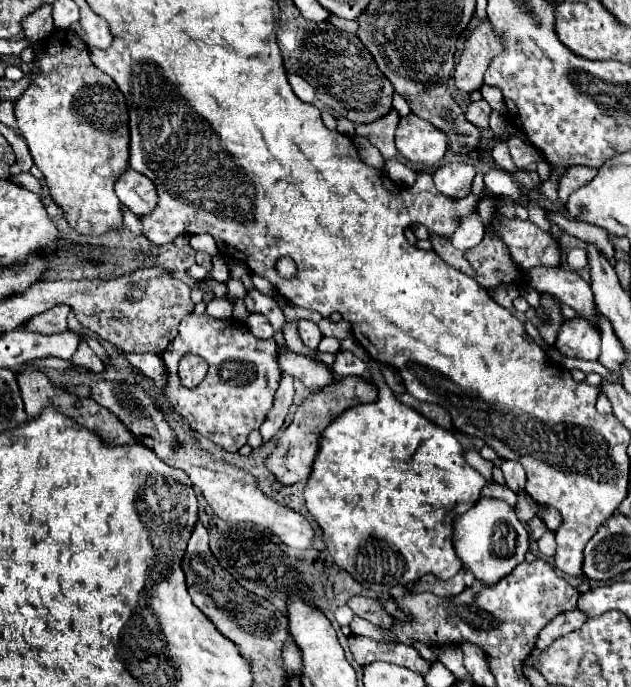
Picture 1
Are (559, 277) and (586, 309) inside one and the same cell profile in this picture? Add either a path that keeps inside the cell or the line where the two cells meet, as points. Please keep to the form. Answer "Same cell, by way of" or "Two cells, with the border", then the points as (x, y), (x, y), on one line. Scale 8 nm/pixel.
Same cell, by way of (570, 288), (586, 308)

